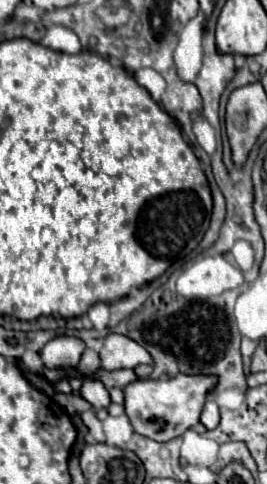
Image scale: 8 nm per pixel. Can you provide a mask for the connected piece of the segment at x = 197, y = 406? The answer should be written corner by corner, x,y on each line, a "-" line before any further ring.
176,375
172,379
138,379
124,389
124,411
138,435
144,435
152,441
168,441
182,435
186,429
194,427
200,421
200,411
204,405
206,393
212,389
216,379
208,379
206,375

